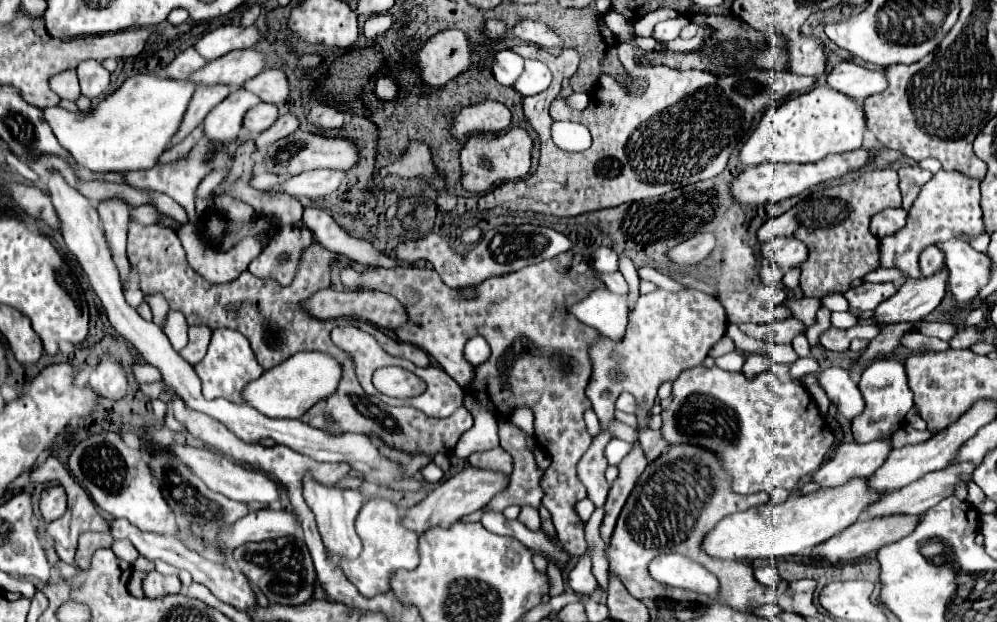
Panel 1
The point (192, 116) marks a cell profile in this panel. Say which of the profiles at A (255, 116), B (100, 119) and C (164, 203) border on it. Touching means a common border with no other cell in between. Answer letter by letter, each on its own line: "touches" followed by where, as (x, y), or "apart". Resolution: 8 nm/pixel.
A: apart
B: touches (182, 118)
C: apart

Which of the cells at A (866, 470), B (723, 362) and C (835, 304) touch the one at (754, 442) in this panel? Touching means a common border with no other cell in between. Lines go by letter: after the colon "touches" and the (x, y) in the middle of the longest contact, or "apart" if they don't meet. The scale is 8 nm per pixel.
A: touches (819, 467)
B: touches (726, 370)
C: apart

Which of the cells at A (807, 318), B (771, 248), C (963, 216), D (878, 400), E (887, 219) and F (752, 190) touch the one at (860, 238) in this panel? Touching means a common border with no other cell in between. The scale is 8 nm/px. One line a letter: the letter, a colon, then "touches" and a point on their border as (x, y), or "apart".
A: touches (813, 297)
B: touches (793, 237)
C: touches (879, 252)
D: apart
E: touches (874, 215)
F: touches (816, 186)

